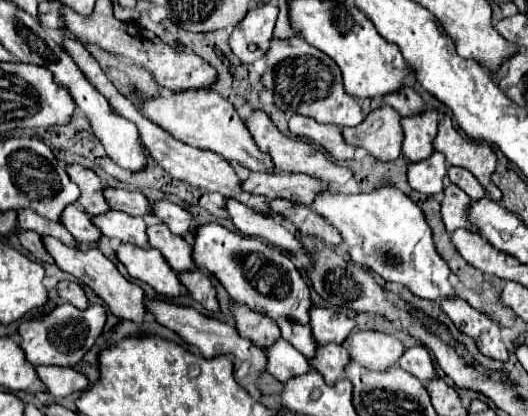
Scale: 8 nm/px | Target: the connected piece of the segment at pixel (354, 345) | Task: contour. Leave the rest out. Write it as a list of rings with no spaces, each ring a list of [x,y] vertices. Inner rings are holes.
[[[354,330],[344,342],[350,358],[368,370],[382,372],[398,364],[404,346],[390,334],[374,330]]]

